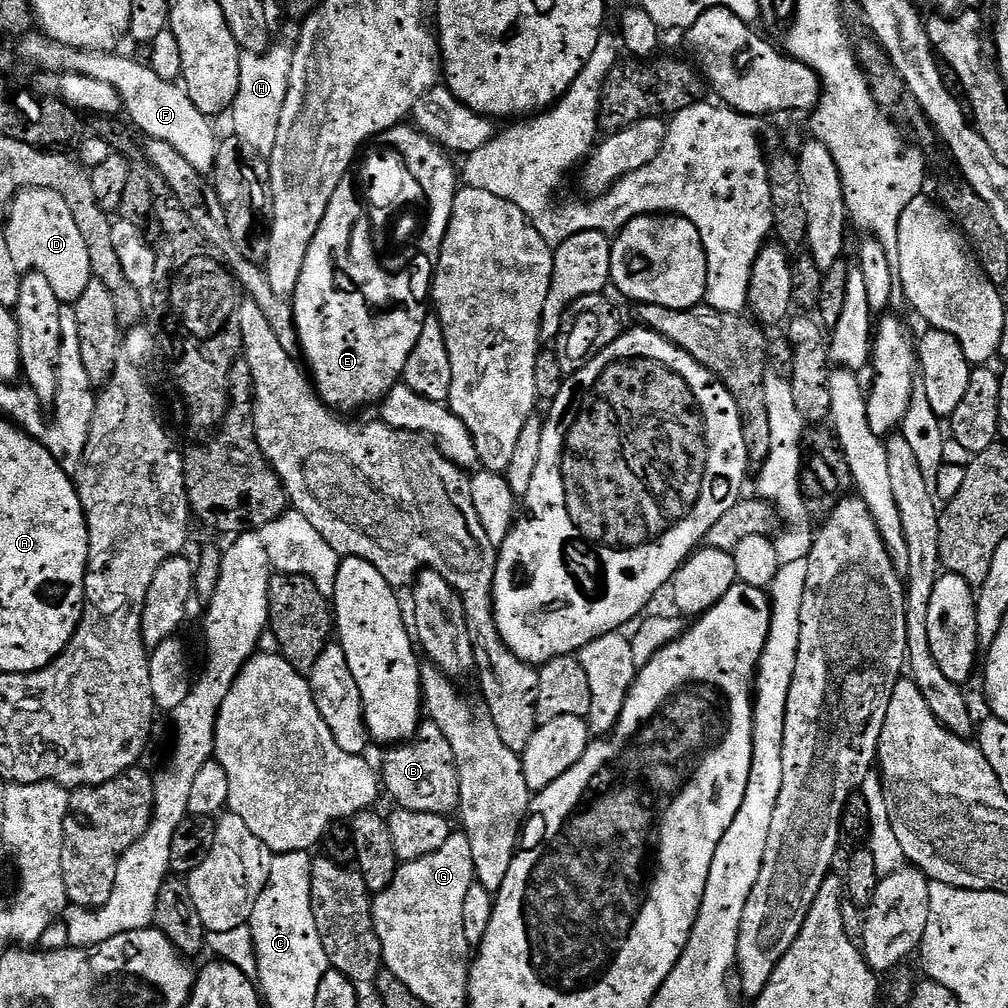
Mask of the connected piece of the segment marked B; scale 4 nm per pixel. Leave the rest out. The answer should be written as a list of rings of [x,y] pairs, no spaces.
[[[431,722],[421,723],[416,729],[416,735],[407,742],[397,746],[388,746],[383,749],[378,763],[378,772],[382,777],[382,788],[385,793],[392,795],[393,805],[396,808],[418,811],[422,814],[436,814],[451,817],[460,807],[460,787],[456,765],[452,759],[449,744],[442,738],[442,734]]]

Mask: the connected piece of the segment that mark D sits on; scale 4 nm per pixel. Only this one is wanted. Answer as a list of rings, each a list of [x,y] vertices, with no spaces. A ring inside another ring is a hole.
[[[26,188],[17,192],[12,199],[6,217],[8,225],[2,228],[6,238],[6,246],[10,246],[10,258],[14,258],[14,266],[23,274],[37,272],[50,282],[50,290],[61,302],[74,302],[86,290],[86,286],[94,278],[90,250],[86,246],[86,238],[82,238],[82,230],[78,230],[78,222],[66,206],[66,202],[52,188]]]

